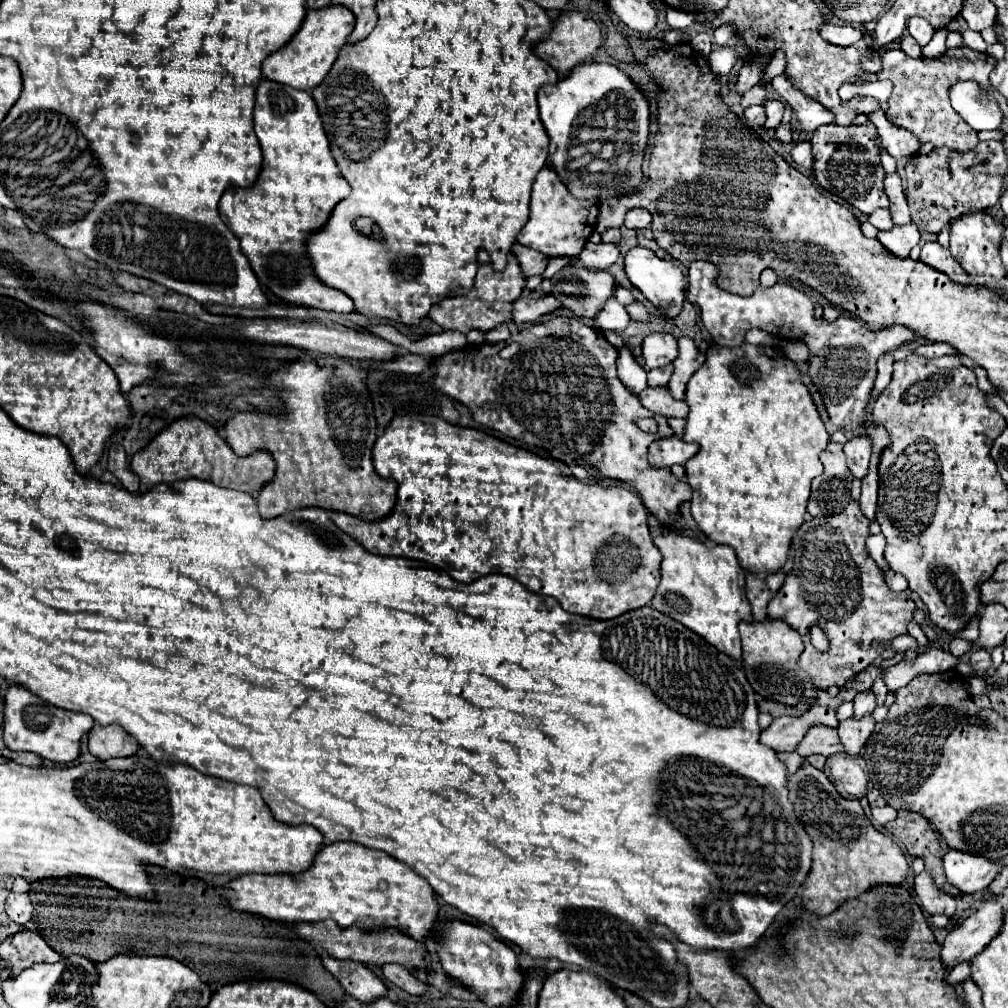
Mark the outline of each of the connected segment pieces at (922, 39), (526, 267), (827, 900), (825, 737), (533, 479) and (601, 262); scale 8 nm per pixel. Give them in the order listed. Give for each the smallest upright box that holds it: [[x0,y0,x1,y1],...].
[[908,17,934,47],[512,243,548,277],[788,761,910,915],[798,723,842,759],[328,414,662,619],[578,241,620,269]]

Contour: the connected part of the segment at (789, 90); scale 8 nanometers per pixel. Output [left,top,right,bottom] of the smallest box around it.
[772,75,832,131]

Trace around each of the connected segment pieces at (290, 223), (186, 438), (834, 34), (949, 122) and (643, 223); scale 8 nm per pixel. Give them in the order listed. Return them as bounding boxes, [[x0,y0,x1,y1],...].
[[220,79,354,313],[132,417,274,495],[820,23,862,47],[870,47,998,151],[624,209,652,229]]

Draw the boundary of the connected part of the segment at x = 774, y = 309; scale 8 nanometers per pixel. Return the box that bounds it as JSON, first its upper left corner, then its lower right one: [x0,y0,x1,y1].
[688,261,918,429]

